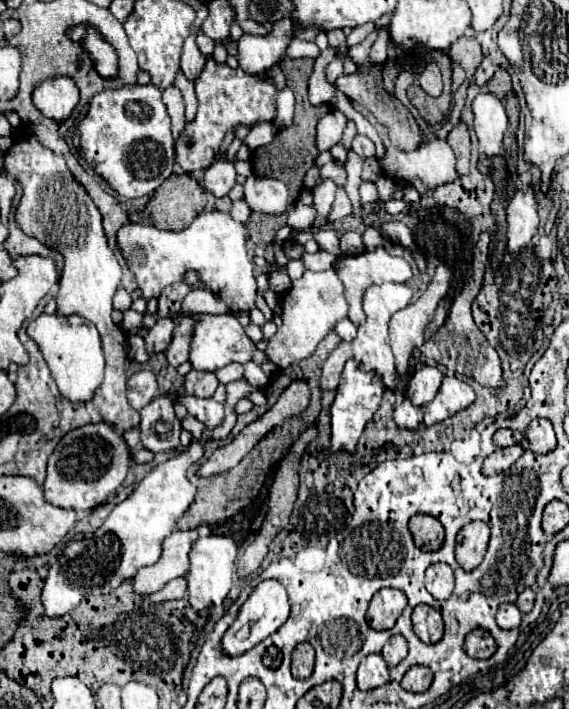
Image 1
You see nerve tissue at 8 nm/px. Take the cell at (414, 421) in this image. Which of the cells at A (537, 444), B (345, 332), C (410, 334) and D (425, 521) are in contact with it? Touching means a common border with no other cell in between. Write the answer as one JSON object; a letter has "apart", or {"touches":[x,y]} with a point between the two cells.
{"A":"apart","B":"apart","C":"apart","D":"apart"}

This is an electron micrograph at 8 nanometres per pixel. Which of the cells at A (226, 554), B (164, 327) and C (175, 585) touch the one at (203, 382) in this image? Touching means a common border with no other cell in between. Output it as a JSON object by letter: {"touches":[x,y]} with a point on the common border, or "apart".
{"A":"apart","B":"apart","C":"apart"}

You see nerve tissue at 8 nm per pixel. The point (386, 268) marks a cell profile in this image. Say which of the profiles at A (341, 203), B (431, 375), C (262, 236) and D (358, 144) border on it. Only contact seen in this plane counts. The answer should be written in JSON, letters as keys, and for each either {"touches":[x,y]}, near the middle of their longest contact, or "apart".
{"A":"apart","B":"apart","C":"apart","D":"apart"}

